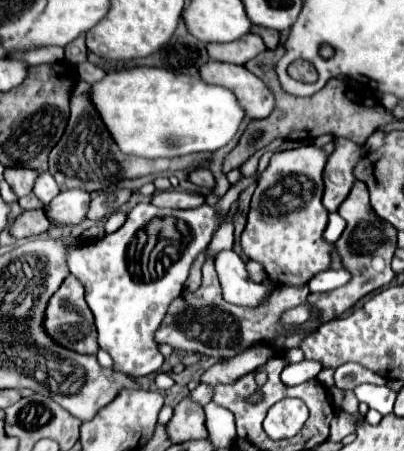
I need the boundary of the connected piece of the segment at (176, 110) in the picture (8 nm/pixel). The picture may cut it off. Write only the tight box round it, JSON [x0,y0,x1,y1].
[90,66,246,158]

